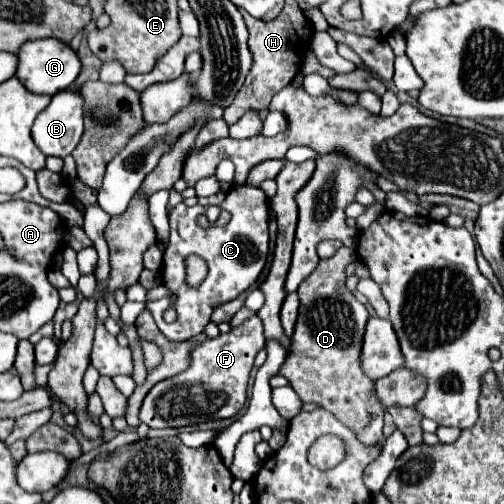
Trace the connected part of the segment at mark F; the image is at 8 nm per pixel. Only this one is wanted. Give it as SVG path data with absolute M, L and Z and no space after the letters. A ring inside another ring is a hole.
M259 317L245 320L237 329L231 329L229 333L219 335L217 339L207 339L193 351L193 363L187 371L153 385L141 405L139 419L151 429L161 429L195 425L209 419L213 421L235 417L245 405L249 371L265 343L263 324Z

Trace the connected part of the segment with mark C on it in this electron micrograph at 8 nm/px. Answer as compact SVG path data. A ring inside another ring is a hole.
M235 185L227 193L225 201L221 205L195 205L187 207L185 203L179 203L171 215L171 235L169 243L163 253L163 267L161 267L161 281L169 289L171 295L175 295L175 309L179 313L175 323L165 323L163 321L163 311L171 305L171 297L163 297L159 301L147 303L147 309L153 313L153 319L159 327L159 331L171 339L171 341L187 341L193 335L205 331L205 327L211 323L213 309L235 299L239 293L243 293L249 285L253 285L259 277L259 273L265 267L267 261L267 251L269 251L269 201L263 189L253 187L253 185ZM221 211L231 213L231 221L223 227L215 225L219 219ZM199 215L205 215L209 221L209 227L201 227L197 223ZM187 255L199 255L207 261L209 273L205 281L197 287L191 289L185 283L185 265L183 259Z

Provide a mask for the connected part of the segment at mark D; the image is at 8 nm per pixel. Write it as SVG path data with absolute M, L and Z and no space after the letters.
M341 247L333 257L321 259L315 271L299 285L299 317L279 375L289 381L303 403L315 403L331 411L363 445L371 447L383 439L383 407L375 399L373 381L365 379L359 367L359 347L369 313L345 287L345 267L351 261L355 261L355 251Z

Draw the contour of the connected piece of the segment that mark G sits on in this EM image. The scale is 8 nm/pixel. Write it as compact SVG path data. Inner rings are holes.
M39 39L39 41L27 41L17 51L17 79L31 91L31 93L45 93L55 95L63 89L67 89L75 77L79 75L81 63L77 53L57 39Z

